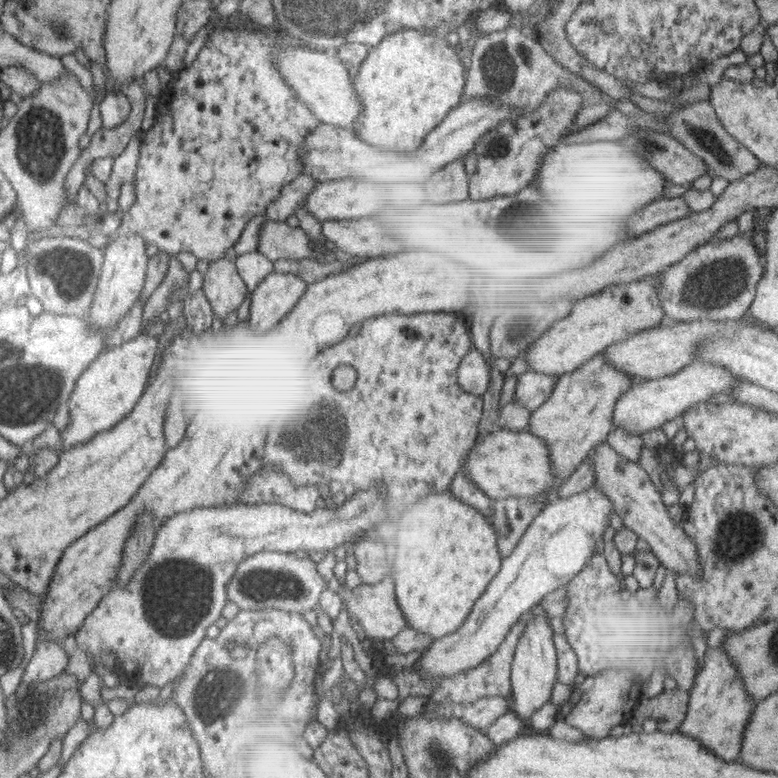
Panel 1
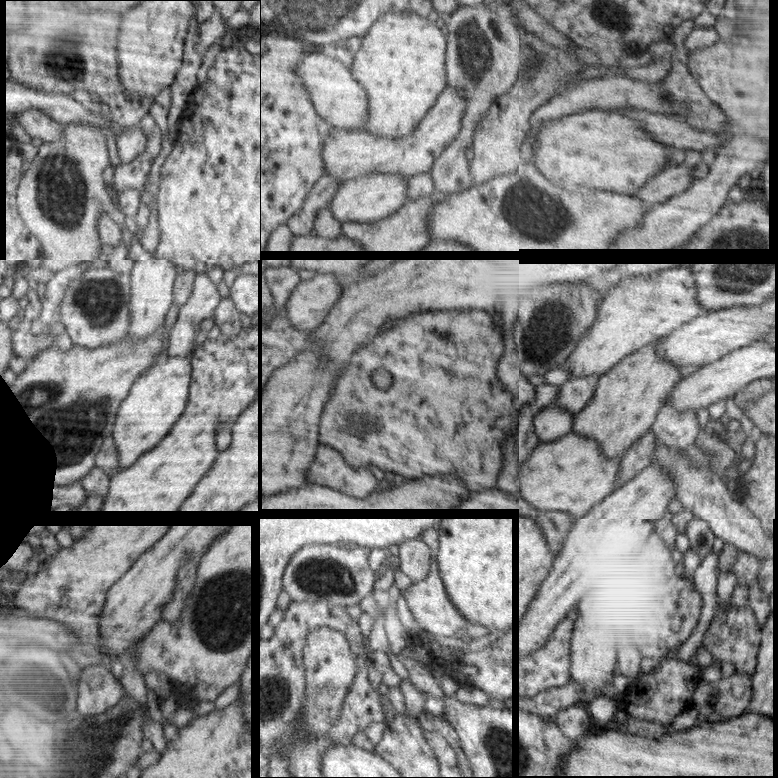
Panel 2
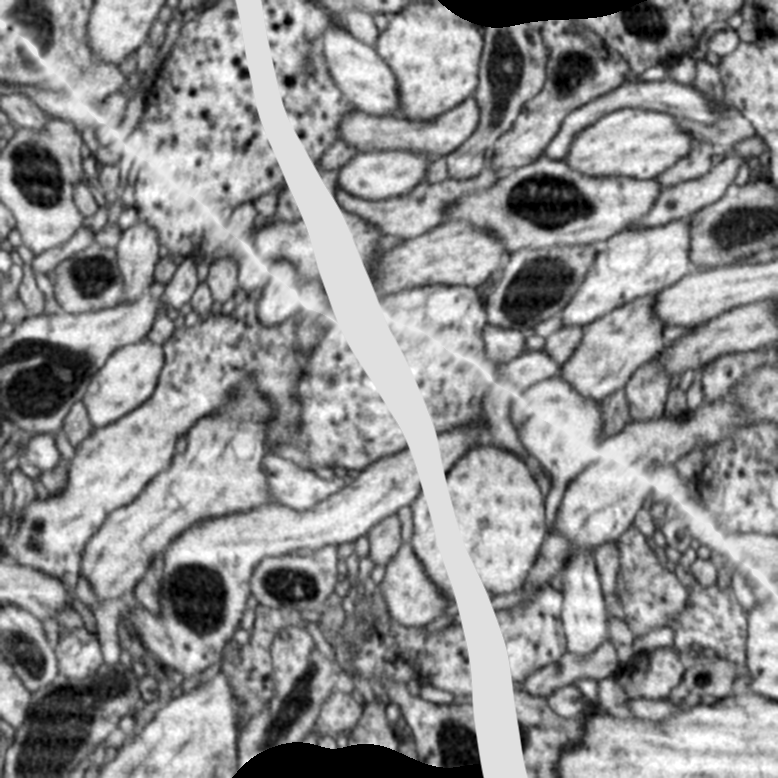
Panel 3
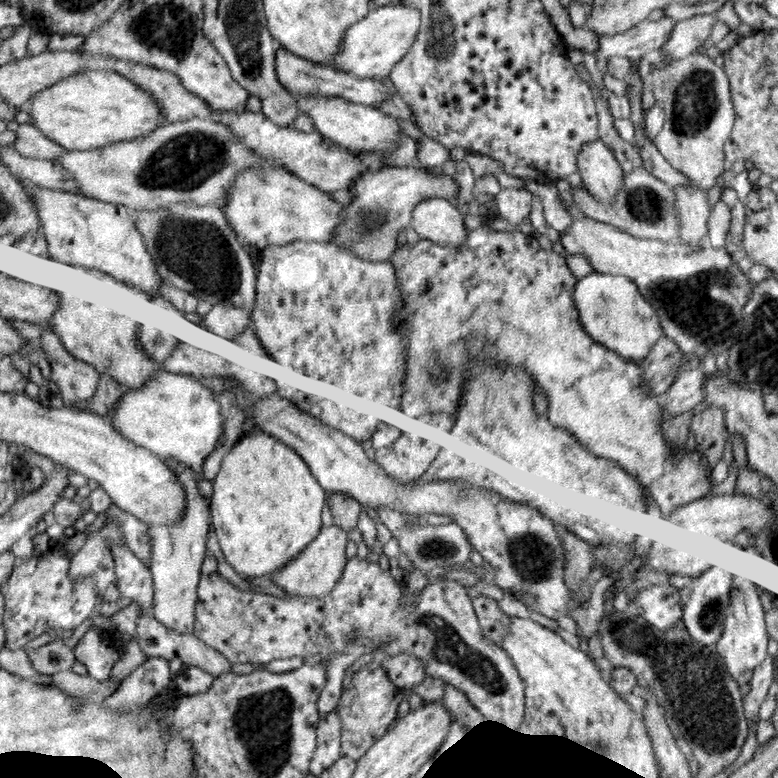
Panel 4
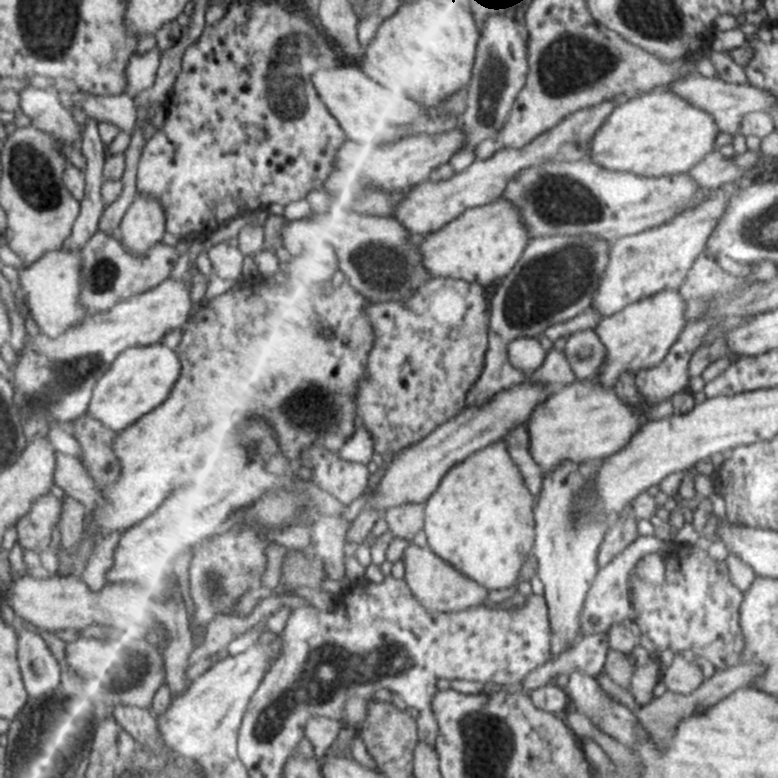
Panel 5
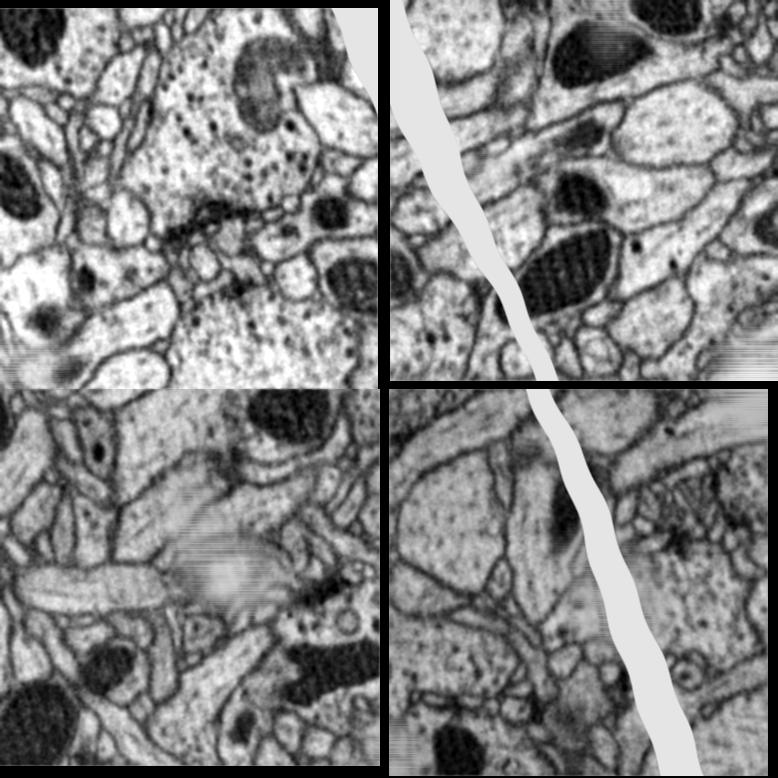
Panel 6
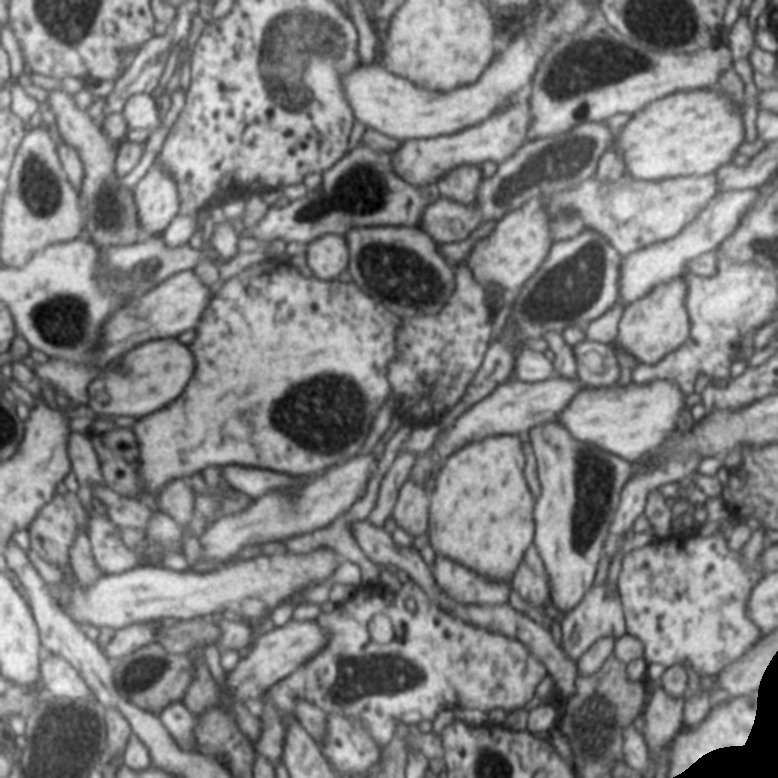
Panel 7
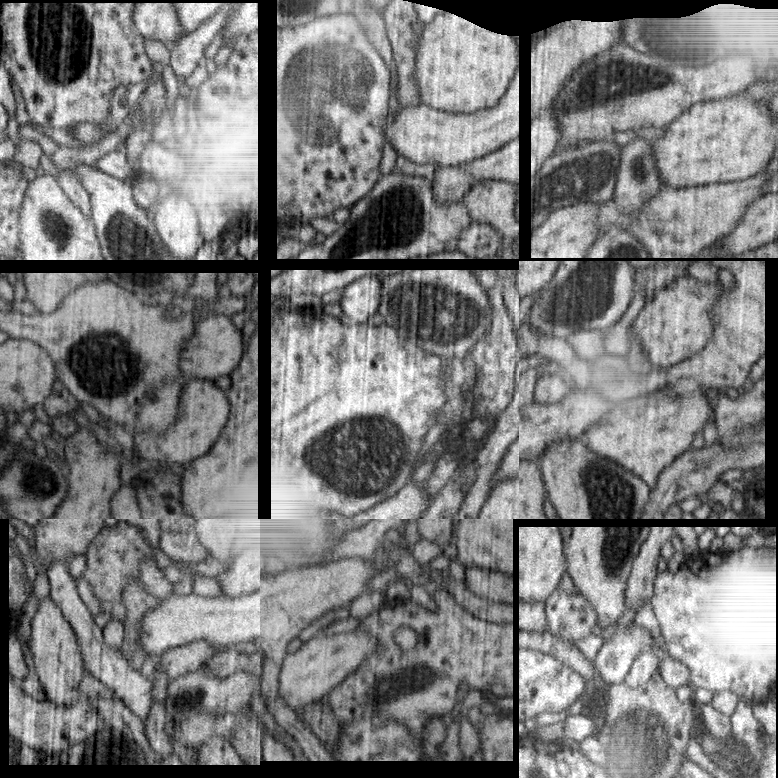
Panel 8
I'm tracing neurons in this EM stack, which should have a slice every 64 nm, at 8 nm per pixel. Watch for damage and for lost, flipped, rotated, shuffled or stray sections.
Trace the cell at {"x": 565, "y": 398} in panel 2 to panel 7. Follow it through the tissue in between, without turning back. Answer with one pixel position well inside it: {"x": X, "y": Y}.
{"x": 598, "y": 367}

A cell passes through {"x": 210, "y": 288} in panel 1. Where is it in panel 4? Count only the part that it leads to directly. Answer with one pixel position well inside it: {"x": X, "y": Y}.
{"x": 513, "y": 204}

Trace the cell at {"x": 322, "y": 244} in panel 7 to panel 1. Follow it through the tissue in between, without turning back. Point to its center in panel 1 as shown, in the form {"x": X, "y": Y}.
{"x": 273, "y": 300}

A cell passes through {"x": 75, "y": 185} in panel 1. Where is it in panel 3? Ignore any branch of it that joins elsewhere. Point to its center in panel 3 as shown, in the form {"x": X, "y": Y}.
{"x": 115, "y": 106}

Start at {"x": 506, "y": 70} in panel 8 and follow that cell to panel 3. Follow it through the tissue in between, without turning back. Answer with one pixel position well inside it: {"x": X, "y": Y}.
{"x": 436, "y": 51}

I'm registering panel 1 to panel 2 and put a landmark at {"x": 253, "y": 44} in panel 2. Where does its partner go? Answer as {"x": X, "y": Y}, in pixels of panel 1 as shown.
{"x": 249, "y": 26}

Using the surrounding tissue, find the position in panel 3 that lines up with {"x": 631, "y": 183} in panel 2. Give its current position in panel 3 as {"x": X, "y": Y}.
{"x": 641, "y": 172}

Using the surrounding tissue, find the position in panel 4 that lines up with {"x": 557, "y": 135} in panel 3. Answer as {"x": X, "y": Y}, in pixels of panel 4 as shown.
{"x": 185, "y": 90}

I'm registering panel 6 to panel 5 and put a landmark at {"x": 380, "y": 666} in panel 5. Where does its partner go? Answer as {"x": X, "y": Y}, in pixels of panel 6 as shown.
{"x": 352, "y": 666}

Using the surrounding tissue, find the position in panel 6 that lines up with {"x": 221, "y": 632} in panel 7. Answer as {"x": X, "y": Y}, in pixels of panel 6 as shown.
{"x": 191, "y": 629}

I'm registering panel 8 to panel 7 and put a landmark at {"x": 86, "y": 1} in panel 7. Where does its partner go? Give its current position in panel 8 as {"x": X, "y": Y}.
{"x": 79, "y": 46}

